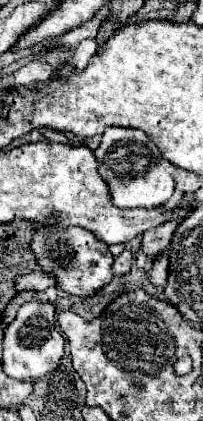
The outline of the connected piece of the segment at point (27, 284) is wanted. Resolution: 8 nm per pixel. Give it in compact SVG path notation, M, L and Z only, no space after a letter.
M34 270L26 276L20 276L20 280L16 280L16 288L20 290L46 290L54 284L56 284L56 278L44 270Z

